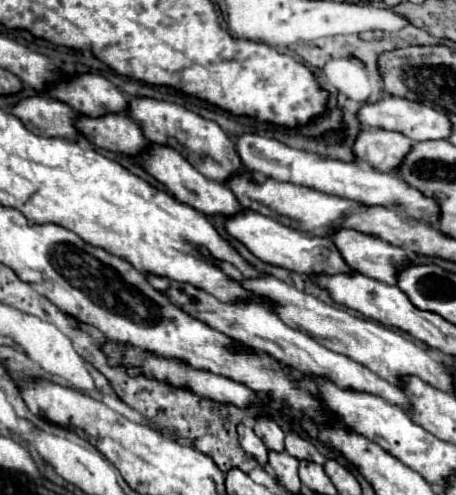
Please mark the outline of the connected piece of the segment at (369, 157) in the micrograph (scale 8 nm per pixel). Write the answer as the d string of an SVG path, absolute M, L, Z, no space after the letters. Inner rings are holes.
M361 129L353 143L355 157L367 161L379 171L395 171L397 165L401 163L401 157L405 157L409 149L411 149L409 137L385 129Z

